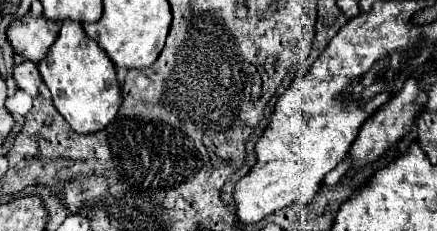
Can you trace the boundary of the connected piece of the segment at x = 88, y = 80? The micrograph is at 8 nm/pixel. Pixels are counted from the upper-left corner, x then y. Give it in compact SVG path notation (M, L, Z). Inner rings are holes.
M72 19L62 21L58 39L46 57L38 63L38 71L52 93L56 111L70 123L76 133L96 133L104 129L118 113L122 95L116 79L116 67L108 59L106 51L84 33L80 23Z

